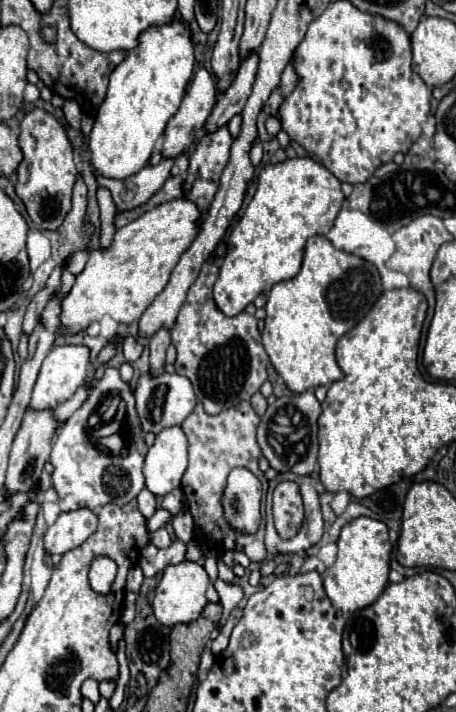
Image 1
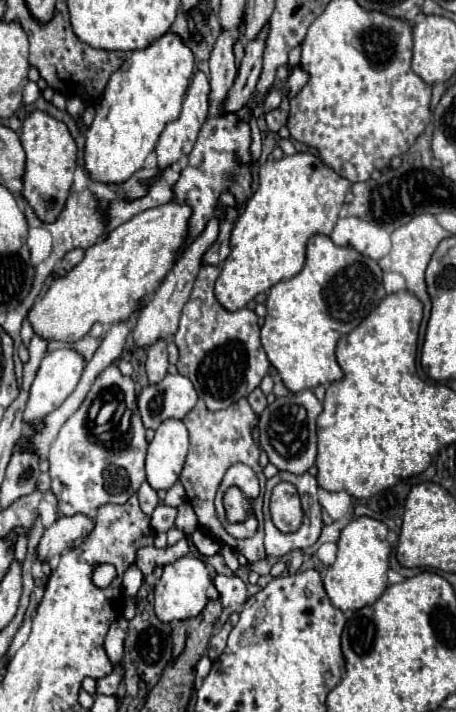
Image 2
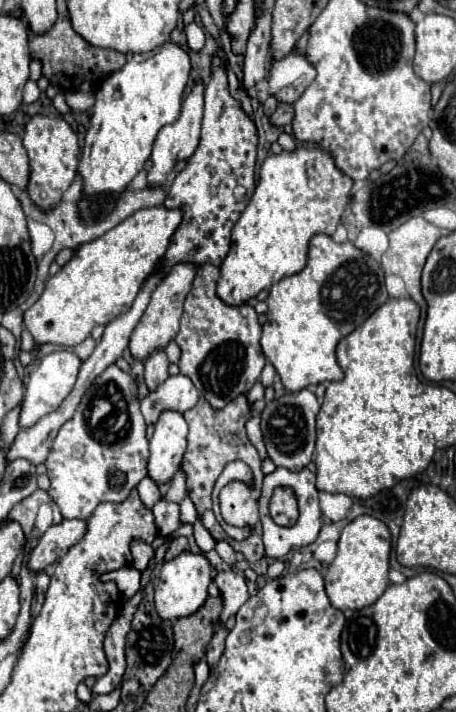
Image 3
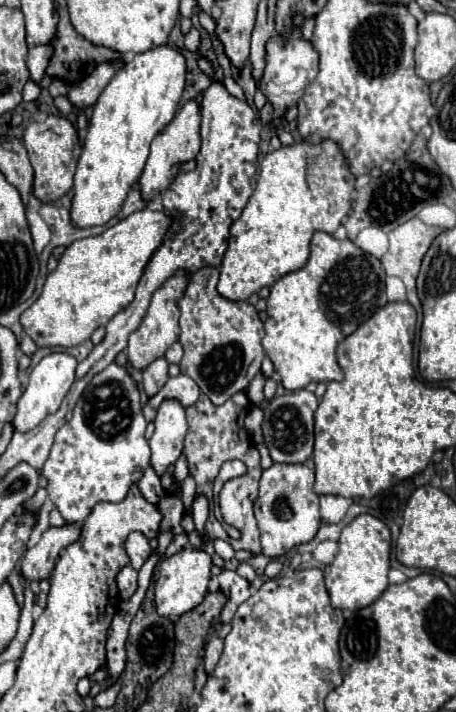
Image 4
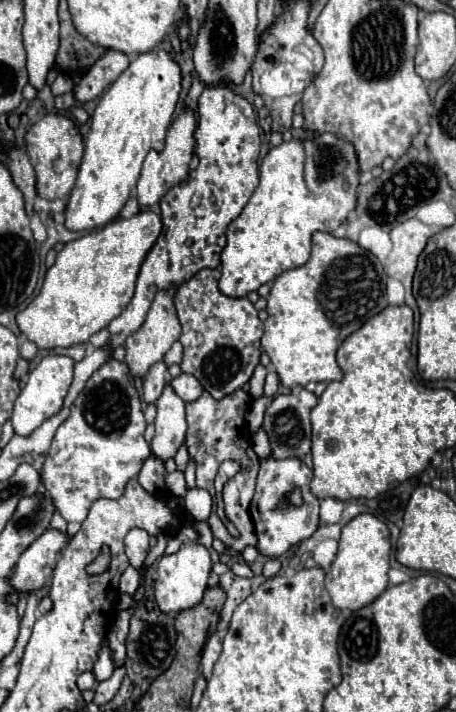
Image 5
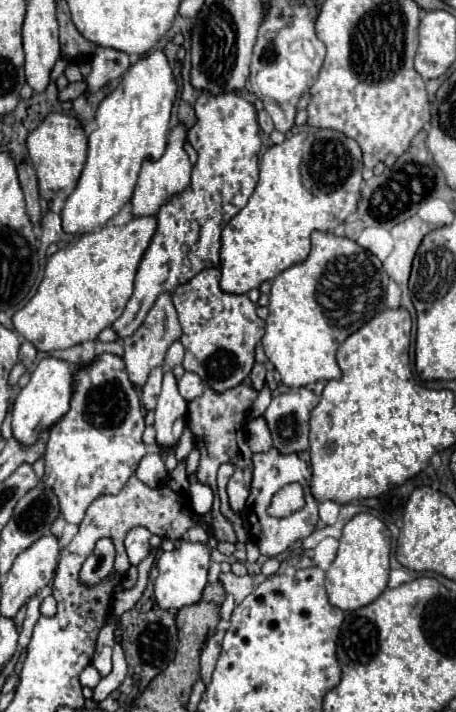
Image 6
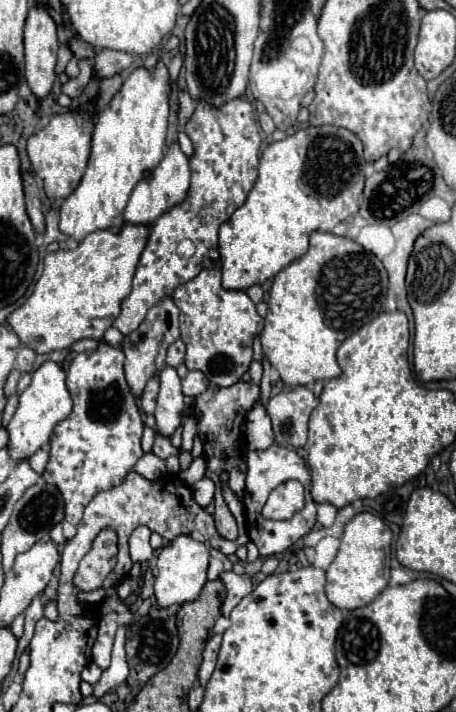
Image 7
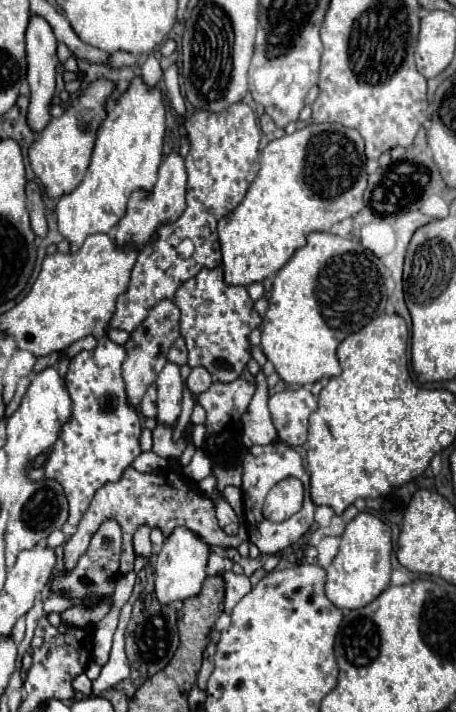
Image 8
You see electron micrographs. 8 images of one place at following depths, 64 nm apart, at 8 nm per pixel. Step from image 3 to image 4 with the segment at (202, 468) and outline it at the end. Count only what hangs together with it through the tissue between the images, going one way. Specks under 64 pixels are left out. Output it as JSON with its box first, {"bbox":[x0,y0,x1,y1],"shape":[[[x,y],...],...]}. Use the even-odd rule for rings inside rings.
{"bbox":[184,392,260,542],"shape":[[[238,392],[232,396],[226,404],[214,406],[206,394],[198,398],[198,402],[190,408],[186,408],[186,420],[188,420],[188,434],[184,444],[184,456],[188,460],[190,476],[196,480],[196,494],[204,494],[206,498],[212,498],[212,482],[220,472],[220,466],[228,460],[242,460],[248,466],[248,474],[256,480],[260,478],[260,454],[254,448],[254,444],[248,440],[248,434],[244,430],[244,418],[250,410],[250,402],[244,392]],[[208,516],[208,520],[206,520],[206,532],[208,532],[208,536],[210,536],[212,540],[216,540],[216,538],[222,538],[222,540],[226,540],[226,542],[232,540],[232,538],[224,532],[222,524],[220,524],[214,516]]]}

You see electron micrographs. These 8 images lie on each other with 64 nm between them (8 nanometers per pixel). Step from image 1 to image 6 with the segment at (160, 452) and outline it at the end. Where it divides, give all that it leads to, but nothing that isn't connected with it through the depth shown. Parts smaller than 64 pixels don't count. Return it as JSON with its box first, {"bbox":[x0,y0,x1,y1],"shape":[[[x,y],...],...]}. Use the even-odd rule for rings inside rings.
{"bbox":[156,372,186,448],"shape":[[[172,372],[164,374],[162,392],[156,404],[156,444],[160,448],[174,448],[186,428],[186,400],[178,394]]]}

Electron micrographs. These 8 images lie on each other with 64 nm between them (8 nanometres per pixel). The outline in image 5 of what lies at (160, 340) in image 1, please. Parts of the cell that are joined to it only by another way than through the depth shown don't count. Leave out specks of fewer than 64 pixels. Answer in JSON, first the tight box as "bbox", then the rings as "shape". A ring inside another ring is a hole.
{"bbox":[142,362,168,404],"shape":[[[156,362],[144,376],[144,390],[142,390],[144,394],[142,396],[148,404],[152,404],[160,398],[160,392],[164,390],[164,384],[166,384],[166,370],[168,370],[166,362]]]}

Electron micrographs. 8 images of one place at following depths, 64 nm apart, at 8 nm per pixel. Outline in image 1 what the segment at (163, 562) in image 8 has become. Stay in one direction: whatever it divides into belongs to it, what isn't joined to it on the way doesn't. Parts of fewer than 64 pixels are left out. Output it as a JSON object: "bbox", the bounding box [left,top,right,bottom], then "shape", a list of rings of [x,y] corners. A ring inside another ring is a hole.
{"bbox":[152,560,210,626],"shape":[[[184,560],[176,566],[168,566],[164,570],[160,584],[156,586],[156,594],[154,594],[154,602],[152,602],[156,620],[160,620],[160,624],[164,624],[164,626],[194,622],[200,616],[202,608],[208,604],[208,600],[206,600],[208,584],[210,584],[210,578],[208,578],[206,570],[202,568],[202,564]]]}

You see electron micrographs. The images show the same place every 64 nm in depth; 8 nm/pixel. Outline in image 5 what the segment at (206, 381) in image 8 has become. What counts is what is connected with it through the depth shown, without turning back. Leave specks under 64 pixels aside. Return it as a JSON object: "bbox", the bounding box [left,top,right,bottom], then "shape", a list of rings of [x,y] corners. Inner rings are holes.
{"bbox":[170,374,202,402],"shape":[[[180,374],[178,378],[172,378],[170,384],[184,402],[192,402],[202,394],[202,386],[192,374]]]}

